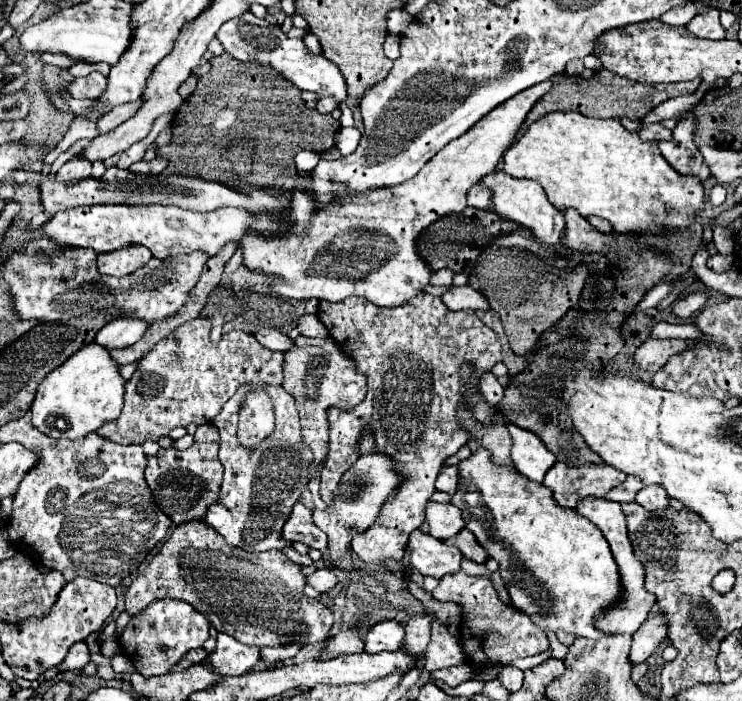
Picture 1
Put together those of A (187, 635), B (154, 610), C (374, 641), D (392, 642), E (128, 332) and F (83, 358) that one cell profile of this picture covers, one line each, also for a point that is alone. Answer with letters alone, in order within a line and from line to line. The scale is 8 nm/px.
A B
C D
E
F

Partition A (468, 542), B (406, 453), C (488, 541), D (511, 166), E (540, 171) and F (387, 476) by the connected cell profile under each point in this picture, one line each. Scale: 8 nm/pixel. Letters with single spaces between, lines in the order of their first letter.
A
B
C
D E
F

